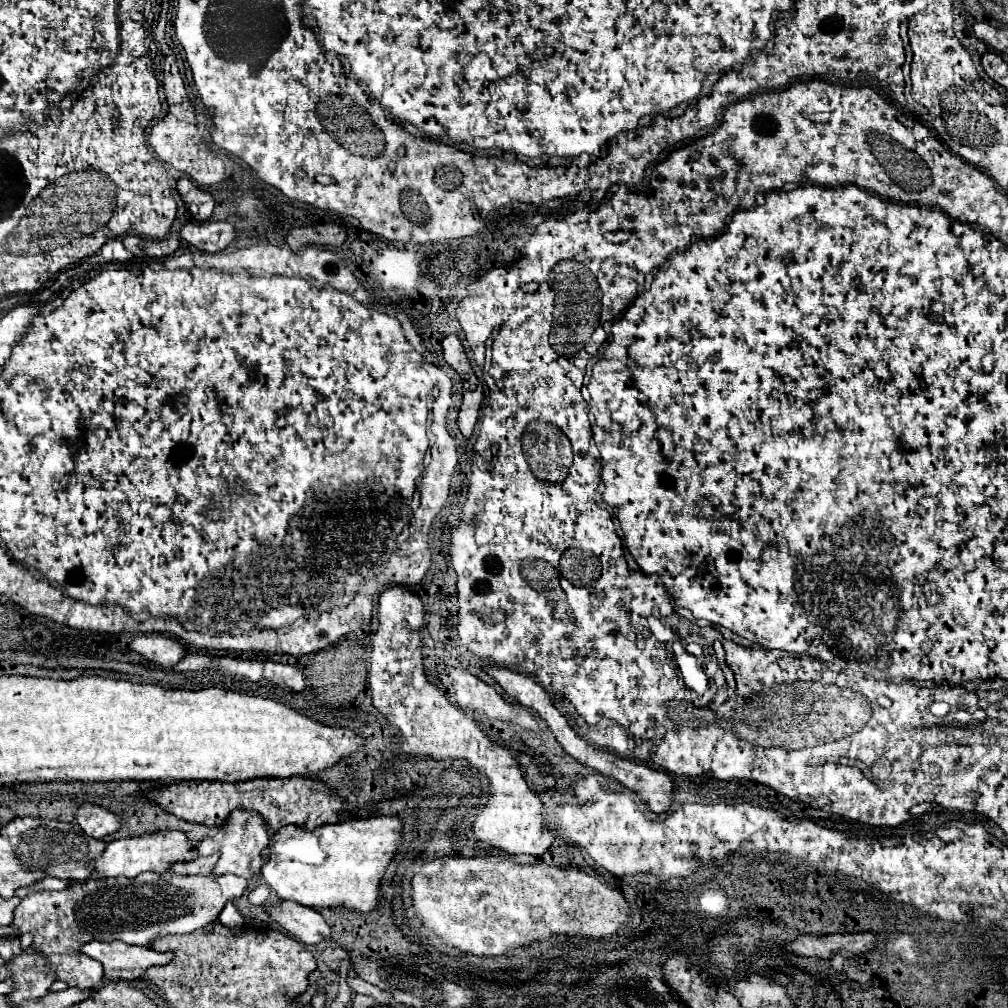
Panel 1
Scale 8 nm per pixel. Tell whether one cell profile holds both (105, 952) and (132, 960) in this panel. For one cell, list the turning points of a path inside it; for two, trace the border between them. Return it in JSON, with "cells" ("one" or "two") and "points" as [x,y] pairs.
{"cells":"one","points":[[119,957]]}

